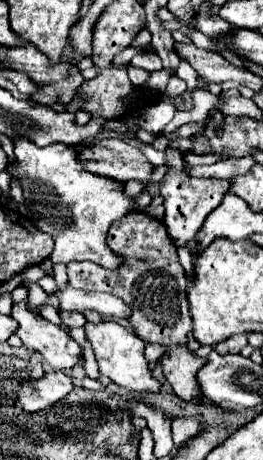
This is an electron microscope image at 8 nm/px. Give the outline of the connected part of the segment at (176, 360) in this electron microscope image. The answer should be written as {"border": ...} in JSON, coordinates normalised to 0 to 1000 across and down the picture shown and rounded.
{"border":[[[494,461],[418,491],[411,535],[464,561],[464,578],[403,587],[357,570],[266,570],[266,622],[304,630],[411,635],[464,648],[502,674],[487,704],[510,726],[525,726],[525,735],[540,735],[555,748],[608,748],[631,757],[608,791],[662,852],[707,874],[768,865],[745,830],[745,809],[783,791],[783,778],[753,778],[715,761],[715,722],[730,722],[730,691],[707,652],[715,604],[692,574],[677,570],[669,535],[631,509],[631,491],[548,461]]]}

